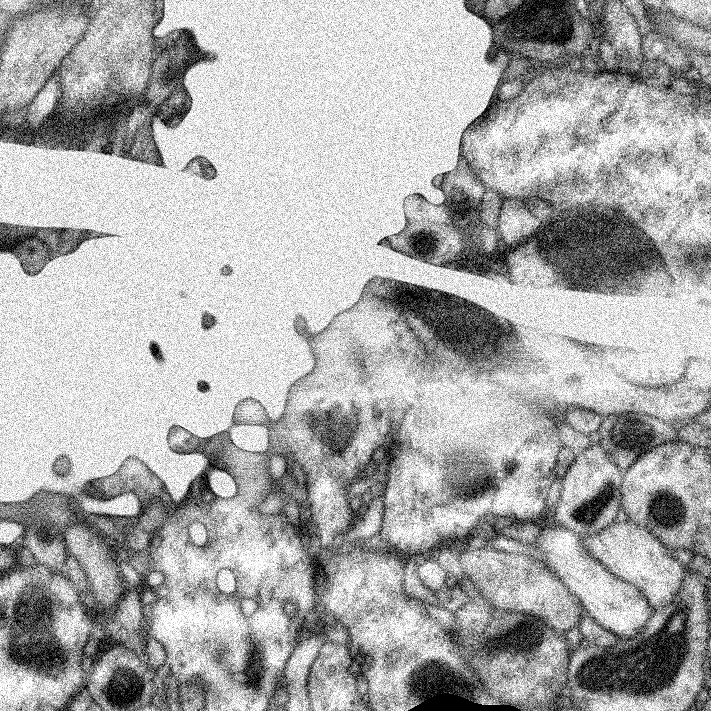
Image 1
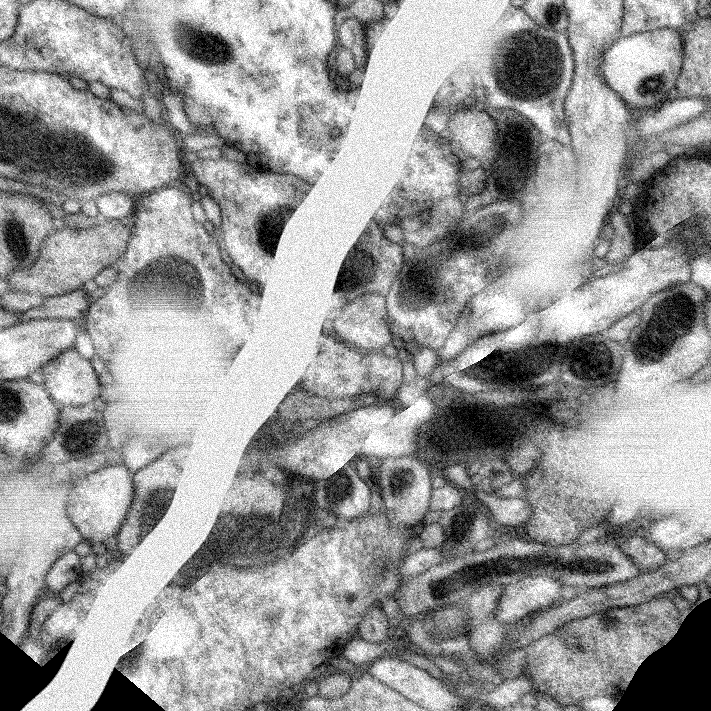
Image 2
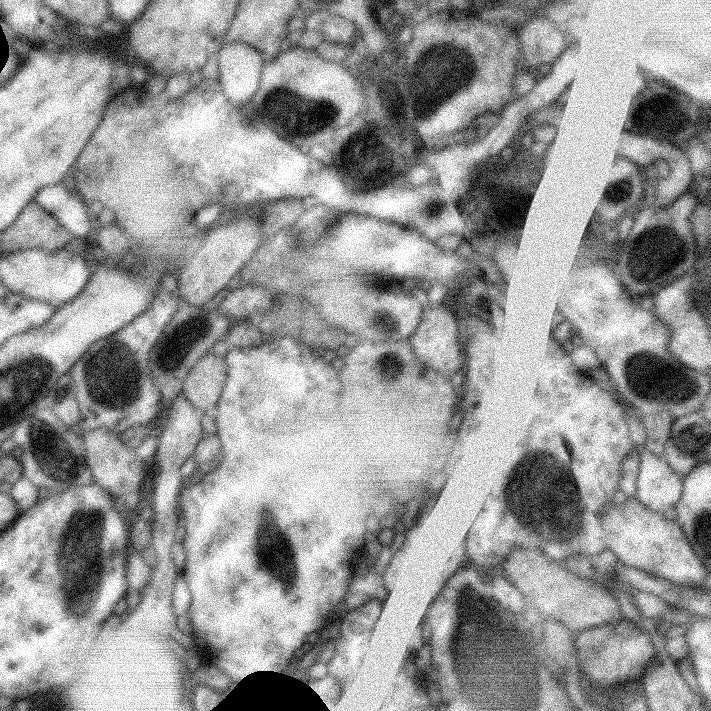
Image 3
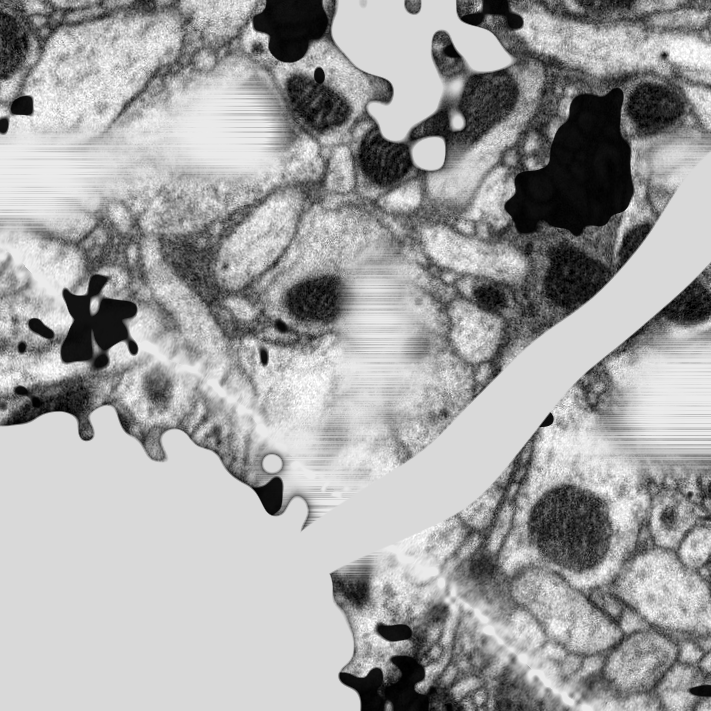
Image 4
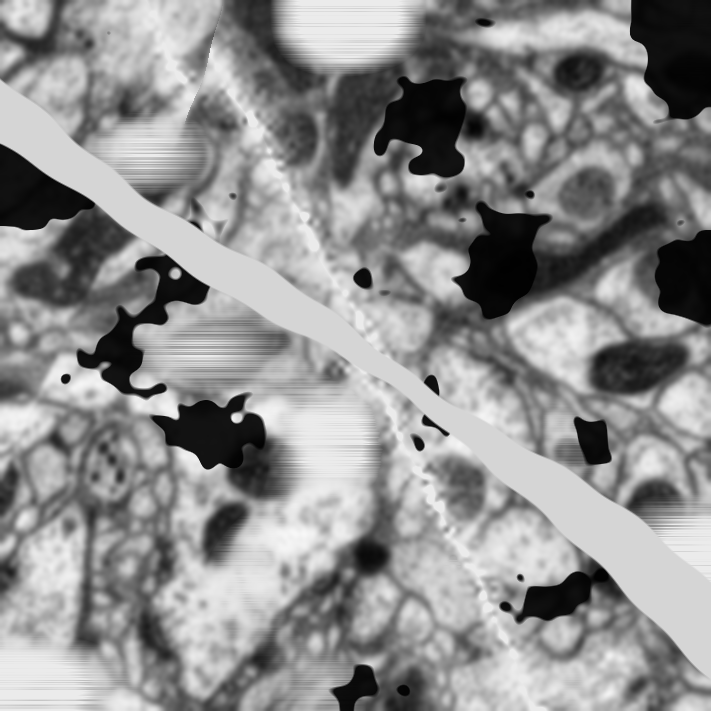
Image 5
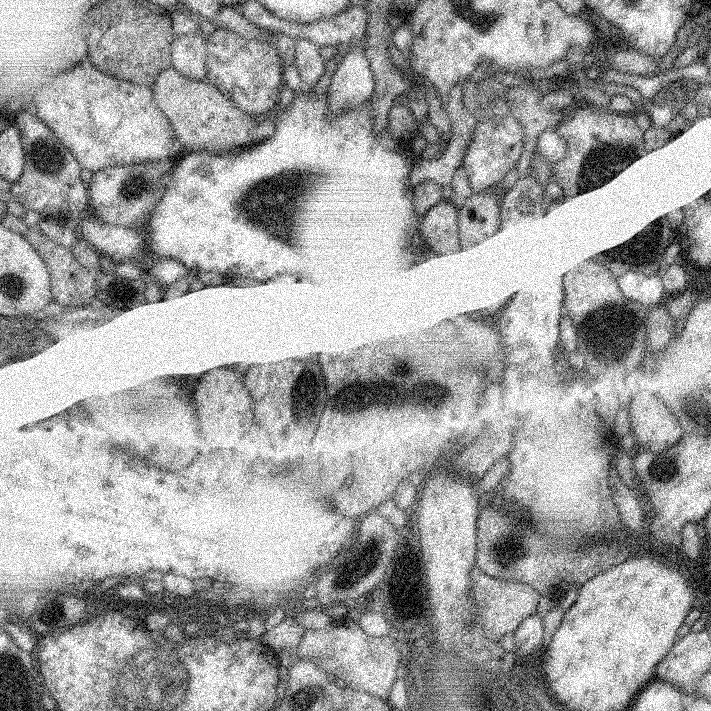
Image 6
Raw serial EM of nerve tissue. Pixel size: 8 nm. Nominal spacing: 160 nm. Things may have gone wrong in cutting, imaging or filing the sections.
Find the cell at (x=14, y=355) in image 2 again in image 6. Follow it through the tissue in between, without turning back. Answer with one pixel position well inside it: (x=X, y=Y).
(x=101, y=119)

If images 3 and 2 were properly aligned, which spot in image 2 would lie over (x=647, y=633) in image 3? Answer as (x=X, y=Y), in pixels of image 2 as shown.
(x=10, y=295)

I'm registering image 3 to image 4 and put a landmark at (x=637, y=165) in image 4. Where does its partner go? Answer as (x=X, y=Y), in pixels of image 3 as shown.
(x=655, y=162)

